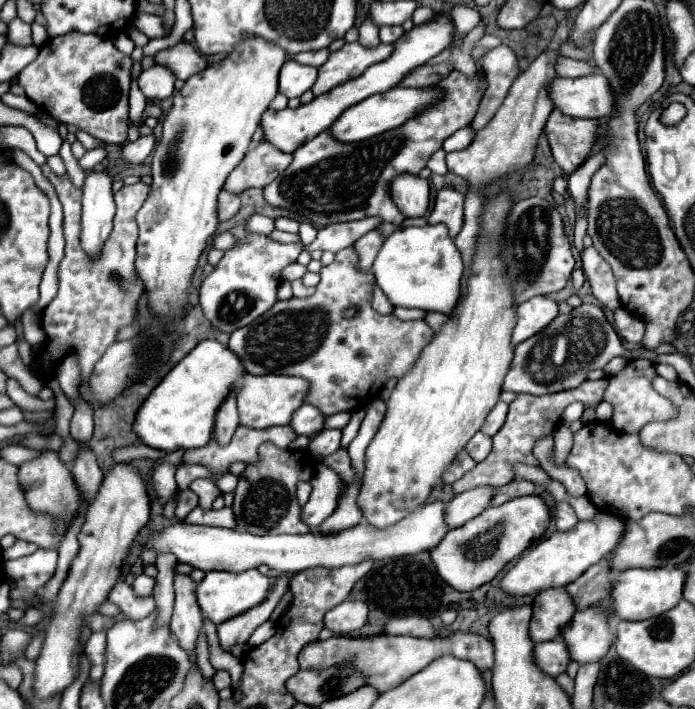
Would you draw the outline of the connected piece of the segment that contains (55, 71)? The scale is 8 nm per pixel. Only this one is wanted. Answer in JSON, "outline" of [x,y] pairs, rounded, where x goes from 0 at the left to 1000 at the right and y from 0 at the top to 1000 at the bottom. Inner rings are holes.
{"outline":[[[98,45],[92,51],[72,54],[60,62],[55,82],[40,90],[29,104],[26,116],[35,121],[37,135],[66,161],[72,161],[78,169],[109,178],[147,203],[176,203],[181,200],[184,189],[184,121],[187,121],[187,104],[190,104],[193,85],[181,76],[176,76],[155,54],[147,54],[141,48],[115,48],[115,45]]]}

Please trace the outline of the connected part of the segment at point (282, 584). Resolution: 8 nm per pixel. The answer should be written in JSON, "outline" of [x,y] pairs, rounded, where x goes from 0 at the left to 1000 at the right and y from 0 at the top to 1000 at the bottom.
{"outline":[[[400,812],[394,818],[394,829],[388,832],[388,838],[383,841],[380,849],[314,880],[314,900],[317,900],[317,908],[322,917],[328,917],[337,908],[357,906],[363,891],[388,872],[388,866],[394,863],[394,858],[400,855],[406,841],[417,832],[417,818],[420,818],[420,812]]]}

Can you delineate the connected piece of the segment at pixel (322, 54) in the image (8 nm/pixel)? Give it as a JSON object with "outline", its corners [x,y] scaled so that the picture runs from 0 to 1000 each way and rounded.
{"outline":[[[455,71],[455,73],[437,73],[437,76],[426,76],[423,85],[426,87],[440,87],[446,93],[463,93],[472,85],[472,73],[475,71]]]}

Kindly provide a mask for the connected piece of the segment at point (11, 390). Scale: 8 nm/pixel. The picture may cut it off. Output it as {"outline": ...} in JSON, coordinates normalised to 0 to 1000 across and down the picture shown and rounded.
{"outline":[[[12,535],[9,540],[9,556],[26,574],[43,581],[56,581],[79,574],[79,561],[62,566],[55,560],[46,559],[36,553],[20,535]]]}

